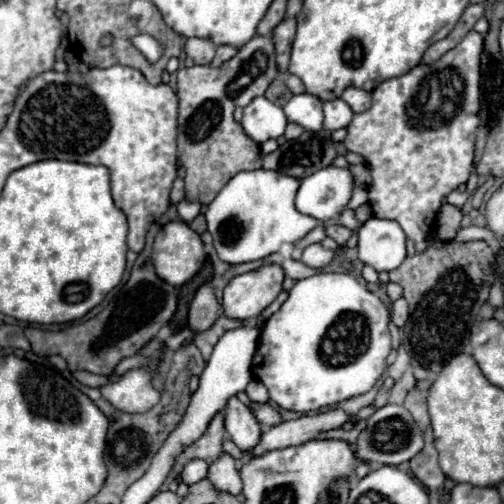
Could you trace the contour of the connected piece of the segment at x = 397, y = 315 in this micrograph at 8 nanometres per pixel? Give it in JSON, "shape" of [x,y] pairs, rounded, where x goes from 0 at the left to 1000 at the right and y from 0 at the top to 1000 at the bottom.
{"shape":[[[790,591],[786,599],[782,599],[782,607],[778,607],[778,639],[786,643],[786,647],[802,647],[806,643],[806,635],[810,635],[810,627],[813,627],[813,619],[810,619],[810,603],[806,603],[806,595],[802,591]]]}

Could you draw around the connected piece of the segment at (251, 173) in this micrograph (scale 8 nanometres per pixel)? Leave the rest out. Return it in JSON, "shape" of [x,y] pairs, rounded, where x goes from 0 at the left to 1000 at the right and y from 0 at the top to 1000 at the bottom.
{"shape":[[[524,333],[472,341],[460,349],[409,417],[413,460],[425,468],[425,492],[437,516],[452,524],[480,524],[528,512],[532,504],[552,500],[560,484],[587,480],[619,452],[635,448],[635,437],[603,429],[583,413],[591,369],[595,357],[583,349],[563,349],[563,341],[532,341]]]}

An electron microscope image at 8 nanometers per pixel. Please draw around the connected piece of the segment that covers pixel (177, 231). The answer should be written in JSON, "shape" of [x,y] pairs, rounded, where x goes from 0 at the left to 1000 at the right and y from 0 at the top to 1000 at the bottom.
{"shape":[[[361,437],[325,444],[306,472],[302,520],[310,544],[349,571],[369,563],[401,532],[405,512],[397,468]]]}

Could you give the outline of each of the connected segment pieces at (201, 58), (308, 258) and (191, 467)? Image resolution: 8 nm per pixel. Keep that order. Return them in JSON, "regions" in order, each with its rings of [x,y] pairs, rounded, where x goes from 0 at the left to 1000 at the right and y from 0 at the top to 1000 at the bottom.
{"regions":[[[[373,75],[365,103],[373,115],[381,115],[385,127],[417,127],[429,107],[429,91],[405,75]]],[[[619,484],[619,488],[611,488],[611,492],[603,496],[599,520],[603,520],[607,528],[615,528],[615,532],[639,532],[639,528],[655,524],[655,520],[663,516],[663,508],[667,508],[663,496],[647,496],[647,492],[639,492],[635,484]]],[[[381,913],[365,925],[365,937],[361,937],[361,952],[369,960],[389,960],[393,952],[401,952],[405,944],[413,940],[413,921],[405,913]]]]}

